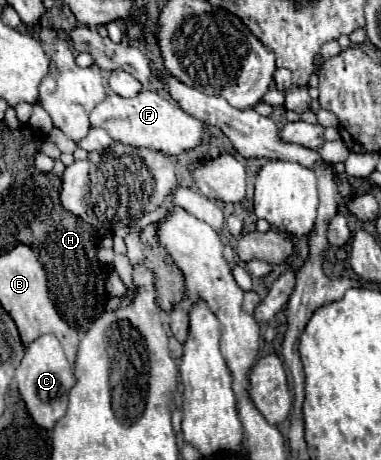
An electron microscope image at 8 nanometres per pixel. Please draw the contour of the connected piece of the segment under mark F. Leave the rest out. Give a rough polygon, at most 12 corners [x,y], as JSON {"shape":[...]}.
{"shape":[[156,91],[110,93],[90,115],[116,141],[166,155],[214,139]]}

